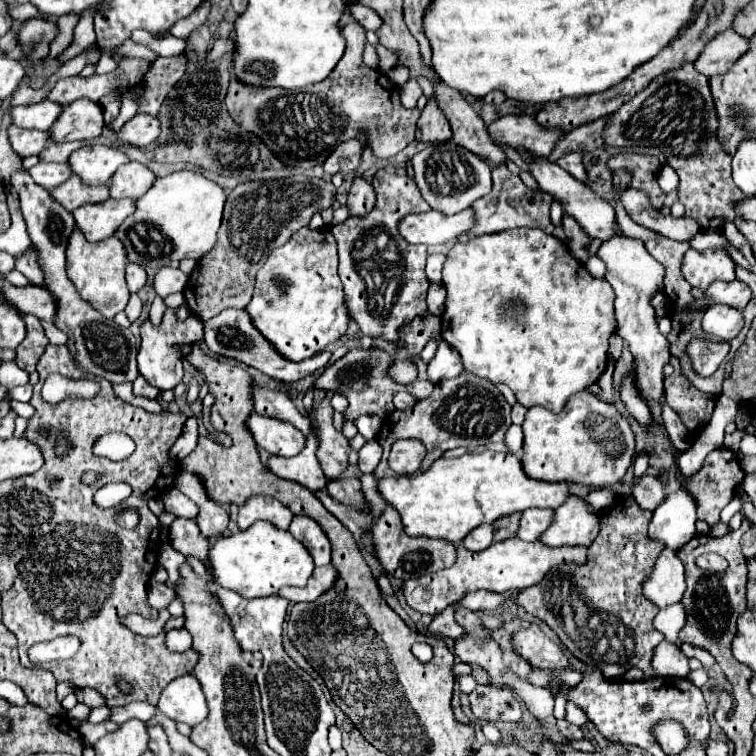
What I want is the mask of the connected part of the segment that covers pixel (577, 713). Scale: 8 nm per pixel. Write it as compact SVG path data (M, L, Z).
M567 704L567 720L575 726L585 726L587 724L587 716L581 710L577 710L573 704Z

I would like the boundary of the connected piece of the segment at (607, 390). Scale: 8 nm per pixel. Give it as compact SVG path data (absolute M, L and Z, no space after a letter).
M609 362L607 368L605 368L605 372L599 378L599 386L603 388L601 400L605 400L605 402L611 402L611 396L613 396L613 368L615 368L613 362Z

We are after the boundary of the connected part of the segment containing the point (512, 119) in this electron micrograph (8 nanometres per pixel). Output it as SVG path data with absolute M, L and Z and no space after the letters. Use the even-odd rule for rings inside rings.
M529 114L503 116L487 126L491 140L499 146L523 148L533 156L551 154L555 142L563 136L559 130L543 130Z

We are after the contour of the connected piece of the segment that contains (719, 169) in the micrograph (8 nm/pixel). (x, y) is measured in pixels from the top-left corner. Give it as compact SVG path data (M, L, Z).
M683 64L675 70L669 70L669 74L661 74L659 78L651 80L647 90L641 90L635 94L635 98L631 98L631 102L627 102L627 106L621 106L615 114L611 114L607 118L607 126L603 128L603 142L607 146L619 146L627 150L637 146L641 148L641 142L649 148L661 148L661 152L667 156L667 162L679 174L679 202L685 204L685 216L697 220L703 228L721 230L725 222L735 220L735 202L743 200L745 194L731 178L731 156L725 154L717 142L717 124L719 120L715 118L707 76L699 74L693 64Z

